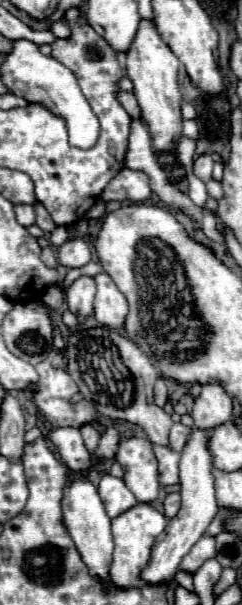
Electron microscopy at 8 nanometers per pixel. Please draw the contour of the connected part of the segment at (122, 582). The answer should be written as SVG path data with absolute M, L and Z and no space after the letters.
M137 504L135 508L129 508L127 512L123 512L123 516L117 516L115 520L111 520L115 550L113 550L113 560L109 568L109 578L115 586L121 586L121 588L153 586L141 578L141 570L147 566L151 556L151 546L155 544L157 536L165 530L165 526L167 526L167 516L155 510L151 504Z

